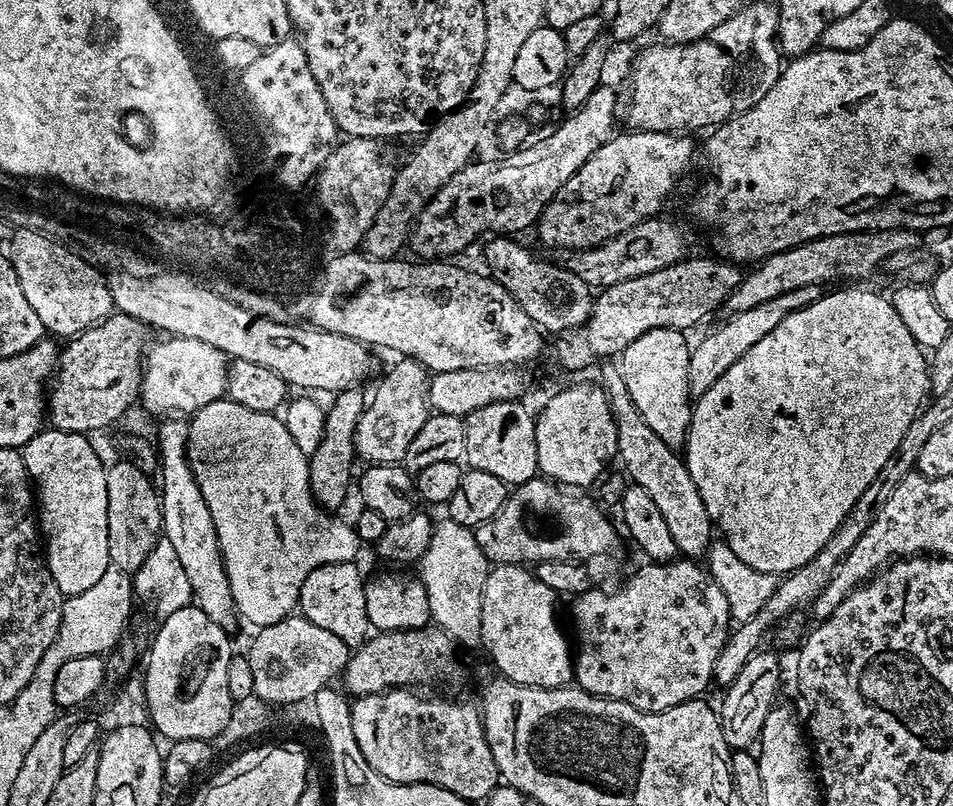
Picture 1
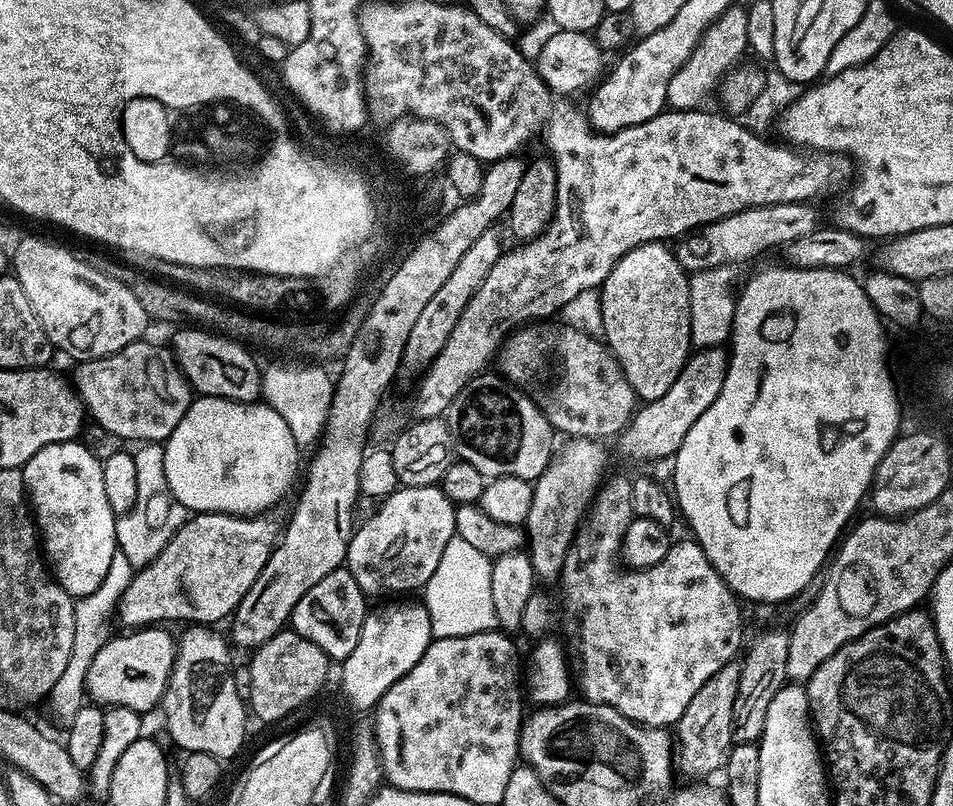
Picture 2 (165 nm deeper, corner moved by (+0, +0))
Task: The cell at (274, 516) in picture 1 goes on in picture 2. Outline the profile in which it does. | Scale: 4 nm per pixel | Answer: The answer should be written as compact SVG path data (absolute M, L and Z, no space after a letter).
M217 396L193 399L182 422L168 435L163 445L166 482L172 497L189 513L225 512L227 516L259 517L272 508L288 492L296 480L300 452L290 426L267 403L239 404L237 400L223 400Z

